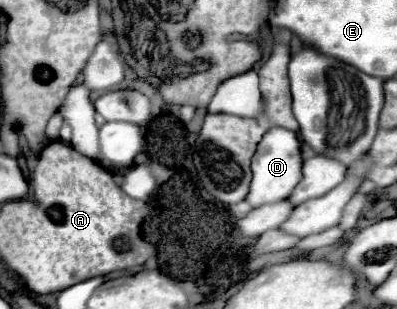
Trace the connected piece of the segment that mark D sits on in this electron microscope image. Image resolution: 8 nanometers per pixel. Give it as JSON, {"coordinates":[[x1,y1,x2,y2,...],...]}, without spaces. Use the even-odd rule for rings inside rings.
{"coordinates":[[273,127,263,135,263,141,257,145,257,153,253,157,251,169,253,169,253,181,251,181,251,191,247,195,247,201,253,207,265,205,265,203,275,203,281,199,287,199,295,185,303,179,301,173,303,159,301,159,301,141,297,139,297,133,287,131,283,127]]}

